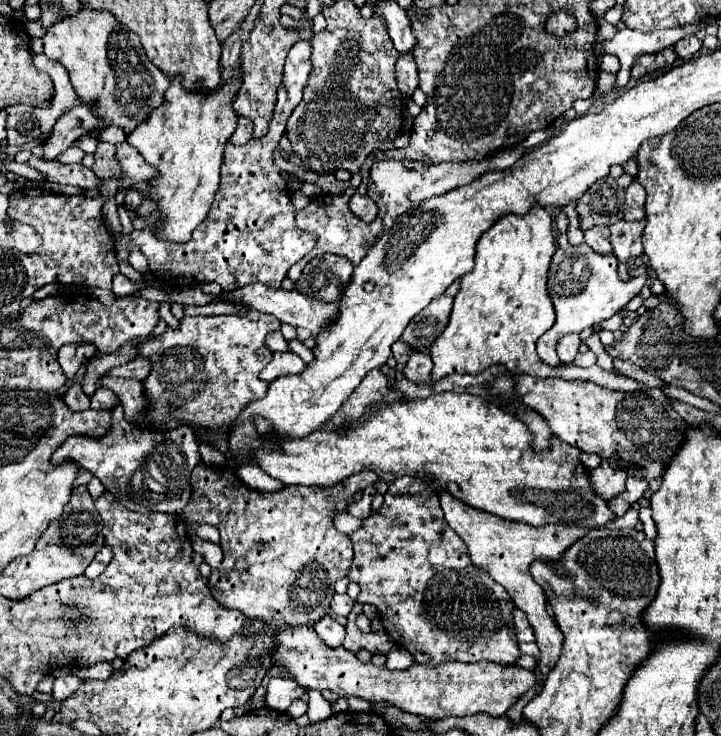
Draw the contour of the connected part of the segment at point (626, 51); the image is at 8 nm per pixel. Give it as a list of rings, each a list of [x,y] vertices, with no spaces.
[[[678,26],[672,30],[654,30],[654,32],[638,32],[638,30],[620,30],[612,40],[602,44],[604,54],[616,54],[620,62],[634,62],[642,54],[660,52],[664,48],[674,46],[680,38],[694,34],[698,26]]]

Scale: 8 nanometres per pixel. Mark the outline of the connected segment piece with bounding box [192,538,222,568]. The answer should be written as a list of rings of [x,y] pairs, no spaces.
[[[194,538],[192,540],[192,546],[194,546],[194,552],[202,554],[202,558],[212,566],[212,568],[218,568],[220,562],[222,562],[222,550],[212,544],[212,542],[206,542],[206,540],[200,540],[200,538]]]

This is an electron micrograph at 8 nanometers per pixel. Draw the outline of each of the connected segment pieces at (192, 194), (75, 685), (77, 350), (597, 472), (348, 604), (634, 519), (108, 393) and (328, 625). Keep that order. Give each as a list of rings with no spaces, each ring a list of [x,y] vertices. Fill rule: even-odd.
[[[180,76],[172,78],[168,92],[164,94],[164,104],[148,116],[132,136],[128,144],[136,148],[146,162],[160,170],[160,178],[152,182],[148,192],[130,190],[126,194],[126,208],[136,210],[144,198],[158,200],[162,236],[172,242],[190,240],[192,230],[204,222],[214,194],[220,184],[220,164],[228,138],[236,130],[238,114],[234,110],[234,98],[242,86],[242,76],[222,82],[214,90],[194,88],[188,90],[182,86]]]
[[[72,674],[60,676],[60,678],[56,678],[56,682],[54,682],[54,692],[52,692],[52,696],[54,696],[58,702],[64,702],[68,696],[72,696],[72,692],[76,692],[76,690],[80,688],[80,684],[82,684],[82,680],[80,680],[78,676],[72,676]]]
[[[82,342],[80,346],[64,344],[64,348],[60,348],[60,352],[58,352],[58,362],[60,362],[64,374],[68,376],[68,380],[72,380],[72,376],[80,368],[80,362],[84,362],[86,358],[90,358],[94,354],[96,354],[96,348],[92,348],[90,342]]]
[[[602,460],[598,468],[590,470],[590,478],[592,478],[592,490],[602,498],[610,500],[612,496],[624,492],[628,472],[620,472],[620,468],[612,464],[612,460]]]
[[[336,594],[334,598],[332,598],[332,604],[330,604],[330,608],[336,612],[336,614],[340,614],[340,616],[348,616],[348,612],[352,610],[352,606],[354,606],[354,600],[348,596],[348,594]]]
[[[630,508],[624,516],[614,518],[606,528],[636,528],[638,522],[640,522],[640,518],[638,518],[638,510],[636,510],[636,508]]]
[[[96,388],[96,392],[92,394],[92,408],[114,408],[118,404],[118,396],[110,390],[110,388]]]
[[[330,616],[318,620],[318,622],[314,624],[314,630],[316,630],[316,634],[318,634],[328,646],[332,646],[332,648],[342,646],[342,640],[344,640],[344,626],[338,624],[336,620],[332,620]]]

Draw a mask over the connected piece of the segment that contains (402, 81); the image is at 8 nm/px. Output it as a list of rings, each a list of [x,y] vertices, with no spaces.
[[[408,52],[408,56],[398,56],[396,80],[398,80],[398,88],[400,88],[402,96],[410,98],[414,88],[418,86],[418,70],[416,70],[416,60],[414,60],[412,52]]]

